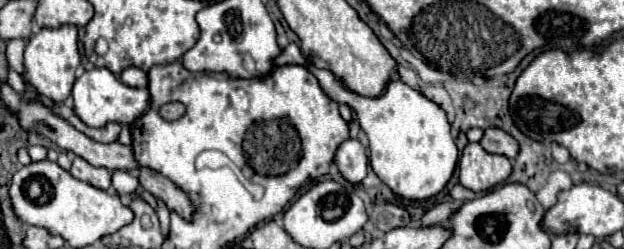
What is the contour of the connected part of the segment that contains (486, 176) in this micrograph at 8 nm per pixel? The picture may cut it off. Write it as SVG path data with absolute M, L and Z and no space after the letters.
M468 144L460 158L460 184L474 192L486 192L496 184L504 182L512 164L508 158L498 154L488 154L480 144Z

